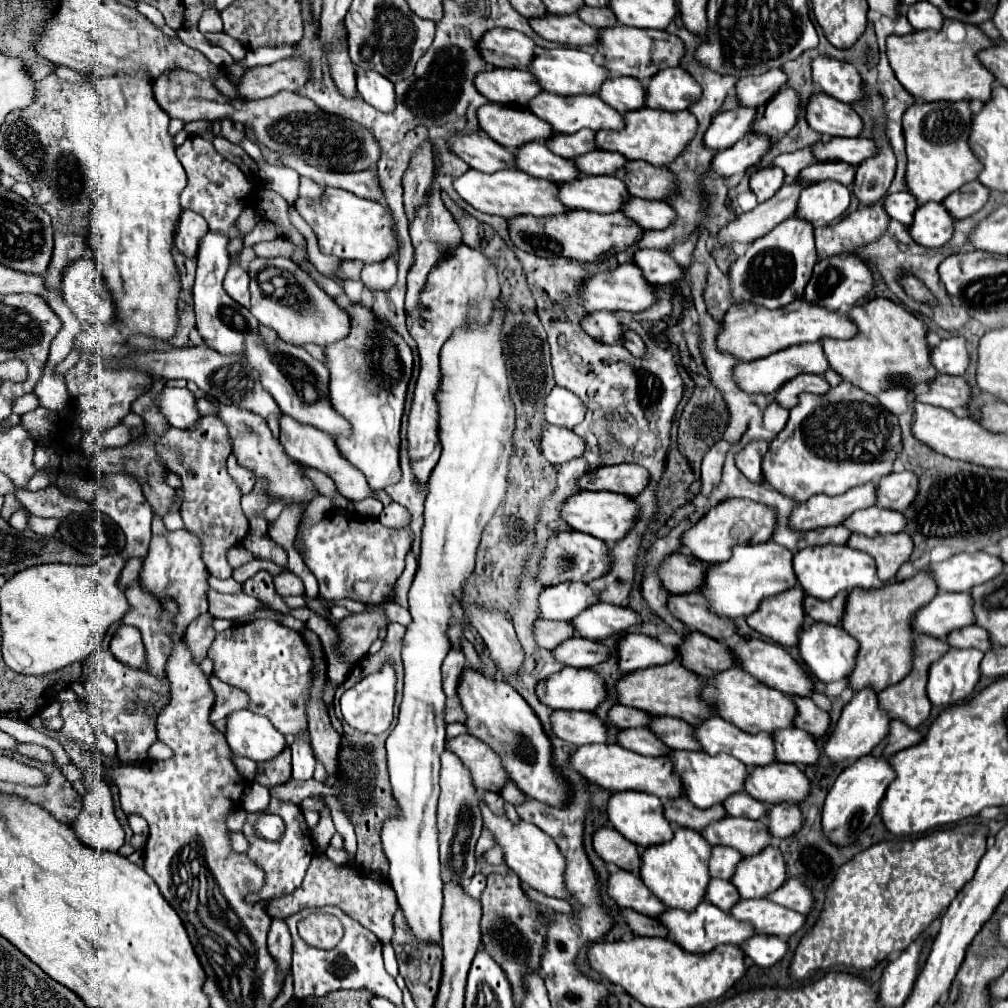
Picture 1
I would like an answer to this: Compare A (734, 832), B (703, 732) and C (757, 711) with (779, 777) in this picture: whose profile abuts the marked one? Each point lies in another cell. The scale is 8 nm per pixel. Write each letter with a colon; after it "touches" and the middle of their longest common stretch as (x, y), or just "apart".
A: apart
B: touches (763, 765)
C: apart

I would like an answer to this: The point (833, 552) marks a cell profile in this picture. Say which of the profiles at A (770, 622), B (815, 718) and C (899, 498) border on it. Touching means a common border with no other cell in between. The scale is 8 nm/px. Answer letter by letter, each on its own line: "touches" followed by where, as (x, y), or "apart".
A: touches (802, 589)
B: apart
C: apart

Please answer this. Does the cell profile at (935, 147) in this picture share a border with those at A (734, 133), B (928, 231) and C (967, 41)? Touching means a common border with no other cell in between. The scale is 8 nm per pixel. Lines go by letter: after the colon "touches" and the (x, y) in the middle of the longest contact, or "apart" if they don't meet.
A: apart
B: touches (931, 201)
C: touches (944, 100)

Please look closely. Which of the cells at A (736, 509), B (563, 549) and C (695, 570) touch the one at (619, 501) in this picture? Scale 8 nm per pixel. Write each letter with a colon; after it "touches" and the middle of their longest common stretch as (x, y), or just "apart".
A: apart
B: touches (590, 535)
C: apart

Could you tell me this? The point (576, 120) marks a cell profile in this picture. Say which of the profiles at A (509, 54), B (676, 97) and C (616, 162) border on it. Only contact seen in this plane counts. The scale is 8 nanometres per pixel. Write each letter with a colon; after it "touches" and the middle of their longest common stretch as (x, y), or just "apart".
A: apart
B: apart
C: apart

